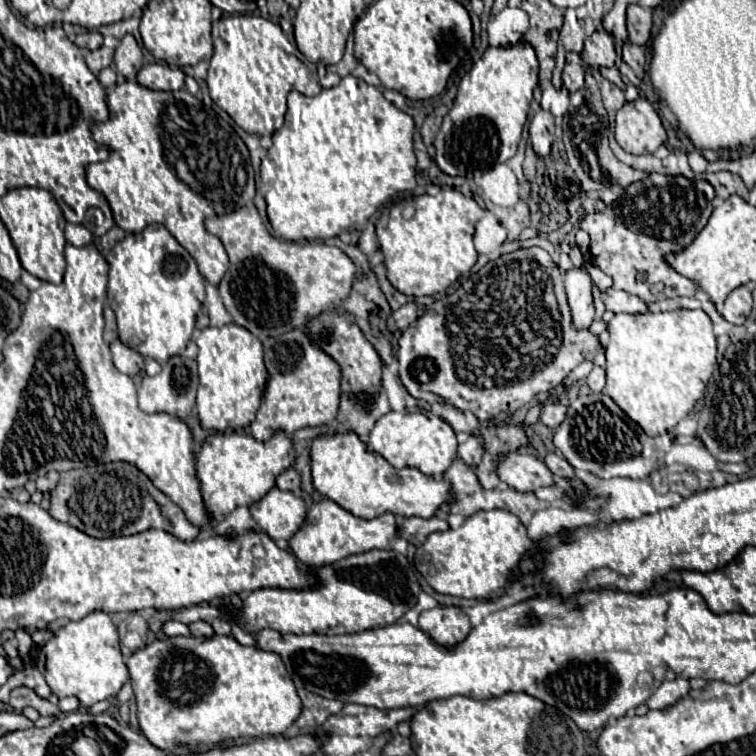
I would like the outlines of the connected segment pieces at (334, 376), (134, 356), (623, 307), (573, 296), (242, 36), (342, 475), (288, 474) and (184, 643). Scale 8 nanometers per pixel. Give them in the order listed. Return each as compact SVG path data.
M291 330L277 338L263 340L265 364L269 370L269 382L261 408L249 432L255 440L269 440L275 430L285 430L289 436L305 426L325 426L337 418L339 410L339 380L341 368L325 352L317 350L301 330Z
M113 340L111 352L113 352L113 364L117 366L119 372L129 374L129 376L143 372L143 356L139 352L135 352L133 348L121 344L119 340Z
M609 288L607 292L601 294L601 300L603 300L605 308L611 310L611 312L627 312L627 314L647 312L647 304L641 298L637 298L633 294L627 294L623 290Z
M587 270L565 272L565 292L571 308L573 328L587 330L595 316L593 296L591 296L591 276L587 274Z
M223 16L213 22L213 58L207 73L207 86L211 100L223 108L239 128L260 137L261 146L268 150L273 142L273 132L281 128L287 111L287 94L297 90L299 94L313 98L319 90L327 90L319 85L317 67L309 62L295 44L283 34L279 24L265 20L261 16Z
M333 434L333 436L319 436L311 444L311 474L313 474L313 486L339 506L343 506L347 512L359 516L359 518L377 518L383 512L391 512L395 516L421 516L421 518L433 518L435 512L443 506L453 502L453 488L443 478L431 478L421 474L415 468L393 468L385 458L379 454L367 452L365 444L355 434Z
M293 468L285 470L285 472L277 478L277 488L279 488L279 490L299 492L299 486L301 486L301 476L299 476L299 472L293 470Z
M177 636L155 640L137 650L127 660L141 732L157 748L173 748L177 744L217 744L227 738L263 738L281 736L299 718L301 700L295 692L291 676L283 668L275 652L265 652L255 646L241 646L233 636L211 638L186 638Z

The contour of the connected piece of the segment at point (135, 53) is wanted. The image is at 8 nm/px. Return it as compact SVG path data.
M133 34L123 36L117 50L115 50L117 74L133 82L141 66L143 66L143 54L141 54L141 48L139 48L137 40L133 38Z

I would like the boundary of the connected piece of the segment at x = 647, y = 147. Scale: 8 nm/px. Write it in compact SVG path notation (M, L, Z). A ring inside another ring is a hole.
M647 98L627 102L617 112L615 138L629 154L649 154L663 144L665 130L661 118Z

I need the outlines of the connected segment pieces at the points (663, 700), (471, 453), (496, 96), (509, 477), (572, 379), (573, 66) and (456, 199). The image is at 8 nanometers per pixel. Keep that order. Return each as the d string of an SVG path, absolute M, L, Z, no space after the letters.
M675 678L671 682L663 682L655 694L647 700L647 706L651 710L663 710L667 706L671 706L673 702L681 700L685 694L689 694L691 686L689 686L689 680L687 678Z
M469 434L465 438L465 442L459 444L459 456L463 458L463 462L467 466L477 466L481 462L483 454L485 454L485 444L483 444L481 436L477 436L477 434Z
M525 42L497 48L489 46L459 82L455 102L443 118L443 152L435 154L439 170L449 176L473 178L477 170L485 172L495 164L507 162L517 152L535 86L537 56L533 46Z
M507 452L497 462L499 480L507 482L519 492L531 492L541 486L553 486L553 474L549 468L527 452Z
M584 361L578 367L576 367L561 383L562 386L567 388L571 387L574 383L581 379L585 379L588 373L591 371L593 363L591 361Z
M569 54L569 56L567 56L567 64L565 64L565 68L563 68L563 84L565 84L565 88L567 88L571 94L577 92L577 90L581 90L581 86L585 86L583 76L585 76L585 72L583 72L579 54Z
M457 187L444 188L439 194L423 194L411 200L415 216L411 220L401 216L401 204L387 206L377 222L377 238L385 256L389 282L405 296L431 296L445 292L461 276L467 275L475 262L473 230L483 208L463 196Z

